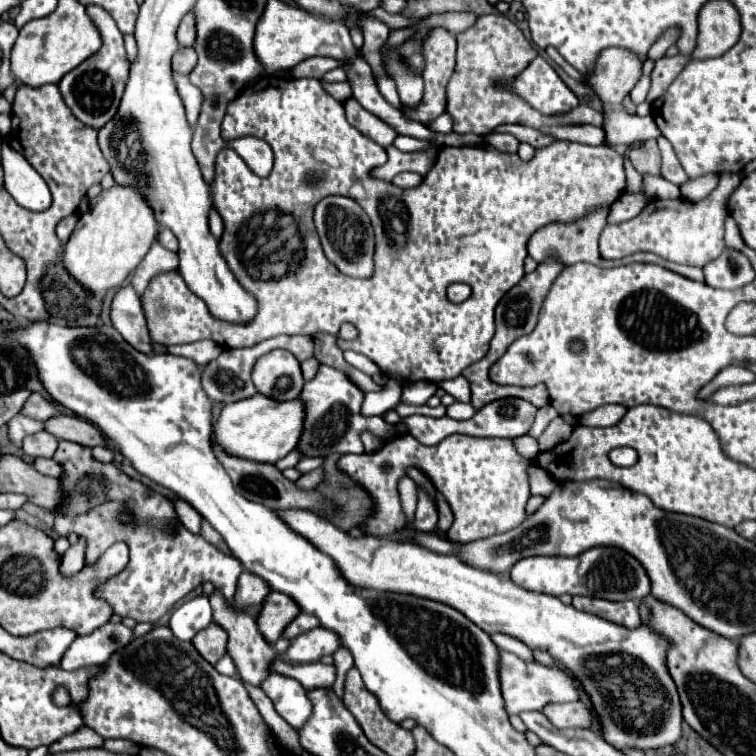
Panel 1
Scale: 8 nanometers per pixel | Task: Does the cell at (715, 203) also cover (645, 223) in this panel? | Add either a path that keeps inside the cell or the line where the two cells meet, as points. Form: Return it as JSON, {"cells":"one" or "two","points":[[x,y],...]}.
{"cells":"one","points":[[680,220]]}

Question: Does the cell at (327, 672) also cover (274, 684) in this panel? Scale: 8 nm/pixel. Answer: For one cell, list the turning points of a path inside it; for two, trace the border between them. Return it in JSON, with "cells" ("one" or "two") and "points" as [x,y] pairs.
{"cells":"two","points":[[272,672],[288,675],[296,679],[310,692]]}

